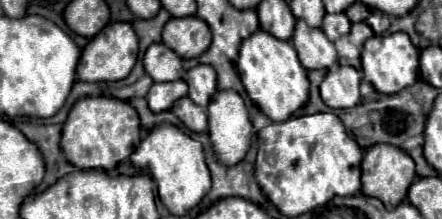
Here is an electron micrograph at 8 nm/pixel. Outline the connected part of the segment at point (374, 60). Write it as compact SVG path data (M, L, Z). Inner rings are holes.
M394 32L372 36L366 40L362 50L362 74L378 92L382 94L396 94L406 86L412 86L418 78L418 48L410 42L408 34Z

